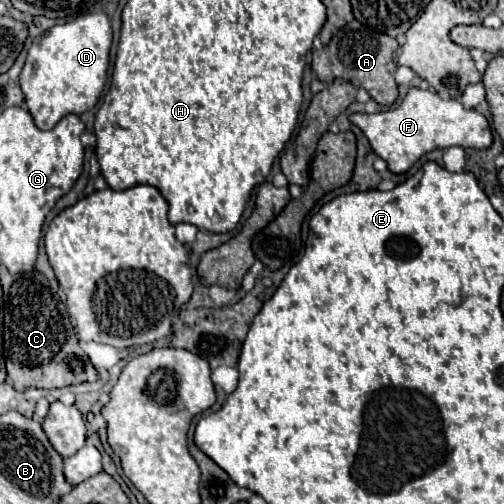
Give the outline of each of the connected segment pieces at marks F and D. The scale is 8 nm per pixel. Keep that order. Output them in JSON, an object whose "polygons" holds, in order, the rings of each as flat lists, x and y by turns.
{"polygons":[[[410,88,398,108,378,114,352,114,350,122,368,136,372,150,388,162,388,170,394,174,404,174,420,156,436,148,462,146,484,150,492,144,490,124,480,112,466,110,458,100,442,100,436,92,420,88]],[[104,12,78,16,66,24,50,28,32,42,20,74,20,86,38,128,50,130,66,114,82,114,98,102,108,78,110,44,112,26]]]}

